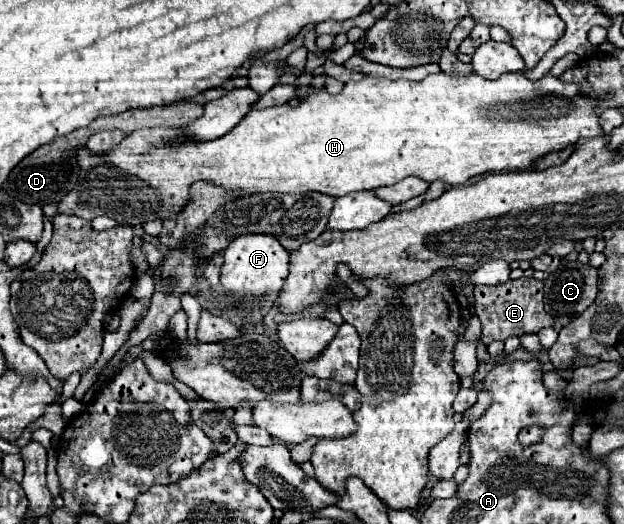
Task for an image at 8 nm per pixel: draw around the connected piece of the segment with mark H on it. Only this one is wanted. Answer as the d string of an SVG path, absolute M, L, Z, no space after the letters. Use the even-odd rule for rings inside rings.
M518 71L518 73L506 73L500 75L498 79L490 81L490 79L482 79L478 73L470 73L470 75L446 75L446 73L438 73L438 75L430 75L422 81L408 81L408 79L398 79L398 81L390 81L390 79L360 79L360 81L348 81L344 85L344 89L338 95L330 95L324 89L322 91L310 91L306 97L300 99L298 107L288 107L288 105L280 105L280 107L266 107L266 109L252 109L230 133L226 133L224 137L218 137L214 141L202 141L202 143L194 143L194 141L182 141L182 135L178 129L172 127L154 127L154 129L138 129L134 133L130 133L128 137L122 139L122 143L118 147L114 147L108 153L102 155L94 155L88 153L86 149L78 151L78 165L80 165L80 177L78 183L74 185L74 189L60 201L60 209L58 213L68 213L68 215L78 215L82 219L92 221L98 215L108 215L114 221L118 221L120 225L142 225L148 219L160 217L160 219L168 219L174 217L178 211L182 211L182 207L188 201L188 189L194 181L212 181L216 185L222 185L226 189L232 191L246 191L246 193L266 193L266 191L278 191L278 193L308 193L308 191L320 191L324 195L330 197L342 197L348 195L352 191L364 191L364 189L374 189L374 187L382 187L382 185L394 185L396 181L402 181L406 177L418 177L426 183L432 181L444 181L448 185L464 185L470 177L482 175L482 173L500 173L500 171L520 171L520 169L532 169L536 161L540 161L544 155L552 153L552 151L560 151L566 149L568 145L576 145L580 139L590 139L590 137L606 137L606 133L602 131L598 119L598 111L602 111L602 107L598 105L596 97L584 95L580 91L578 85L574 83L566 83L560 77L554 77L552 73L542 75L542 79L526 79L526 71ZM136 177L140 179L140 183L150 185L152 189L144 189L136 187Z

